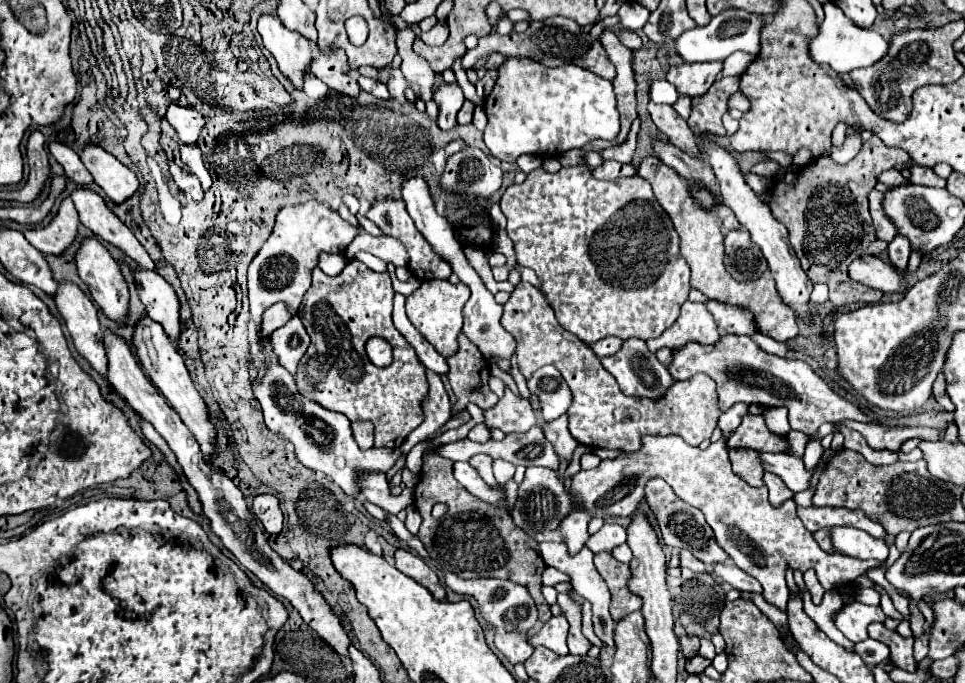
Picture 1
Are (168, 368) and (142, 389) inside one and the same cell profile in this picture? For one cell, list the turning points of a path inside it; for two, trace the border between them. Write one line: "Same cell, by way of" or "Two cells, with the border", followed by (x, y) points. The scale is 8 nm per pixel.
Two cells, with the border (143, 369), (149, 376), (151, 383), (165, 397), (167, 403), (181, 416), (181, 419), (200, 445)

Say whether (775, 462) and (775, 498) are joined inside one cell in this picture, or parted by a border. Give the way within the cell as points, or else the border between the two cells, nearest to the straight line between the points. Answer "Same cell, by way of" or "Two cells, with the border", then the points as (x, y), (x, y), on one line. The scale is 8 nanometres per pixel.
Two cells, with the border (764, 472), (775, 473), (775, 475), (781, 477), (781, 479), (784, 481), (784, 484), (787, 485), (787, 487), (791, 489), (791, 491), (794, 492)

